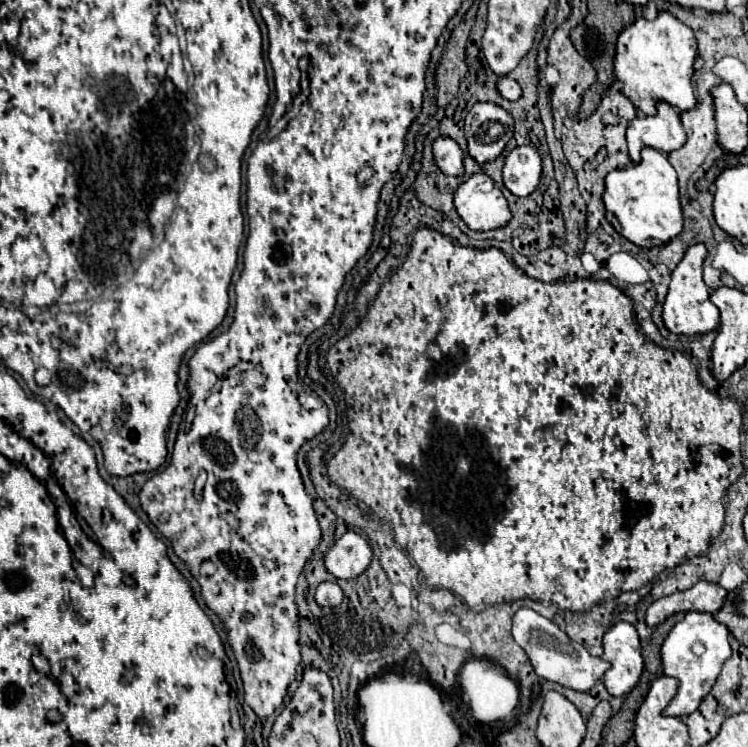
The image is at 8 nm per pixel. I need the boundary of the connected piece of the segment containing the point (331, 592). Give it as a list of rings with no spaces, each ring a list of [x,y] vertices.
[[[322,582],[316,590],[316,604],[318,606],[338,606],[344,594],[336,582]]]

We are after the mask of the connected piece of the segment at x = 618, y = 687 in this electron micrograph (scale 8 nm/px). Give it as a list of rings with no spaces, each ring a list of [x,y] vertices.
[[[618,622],[604,634],[602,646],[602,658],[610,662],[604,674],[604,686],[612,696],[626,696],[640,680],[644,666],[638,632],[632,624]]]

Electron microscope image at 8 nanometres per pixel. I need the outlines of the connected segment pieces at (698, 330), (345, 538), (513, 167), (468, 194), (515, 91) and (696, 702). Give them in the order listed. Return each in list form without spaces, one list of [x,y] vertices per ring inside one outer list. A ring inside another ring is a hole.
[[[692,244],[686,252],[680,264],[672,272],[672,280],[668,286],[668,294],[662,306],[662,320],[664,326],[674,334],[704,334],[718,328],[718,308],[710,302],[708,286],[702,282],[702,262],[706,258],[706,246],[704,244]]]
[[[348,530],[326,552],[324,566],[334,578],[348,580],[362,574],[368,568],[370,558],[372,558],[372,550],[368,542],[360,534]]]
[[[516,146],[504,158],[504,186],[514,196],[528,196],[540,182],[542,160],[534,146]]]
[[[484,172],[472,174],[454,190],[454,206],[470,230],[492,230],[510,220],[506,198]]]
[[[500,76],[498,82],[496,82],[496,88],[502,94],[502,98],[506,98],[506,100],[518,100],[520,94],[522,94],[518,82],[512,80],[512,78],[508,78],[508,76]]]
[[[686,612],[686,616],[670,630],[662,644],[662,668],[666,676],[678,680],[678,690],[672,702],[664,708],[664,716],[688,716],[700,706],[702,698],[716,682],[724,660],[732,654],[726,634],[728,628],[716,622],[708,612]]]

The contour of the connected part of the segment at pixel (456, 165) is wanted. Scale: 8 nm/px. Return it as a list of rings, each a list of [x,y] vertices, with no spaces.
[[[438,136],[434,140],[432,152],[434,152],[436,166],[444,174],[452,174],[452,176],[460,176],[462,174],[462,170],[464,170],[464,166],[462,166],[462,150],[452,138]]]

